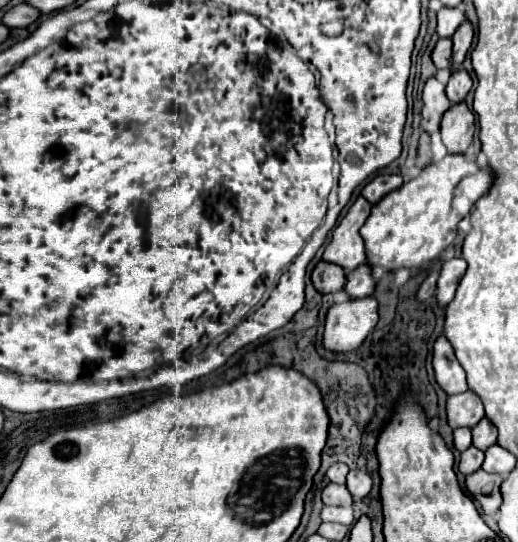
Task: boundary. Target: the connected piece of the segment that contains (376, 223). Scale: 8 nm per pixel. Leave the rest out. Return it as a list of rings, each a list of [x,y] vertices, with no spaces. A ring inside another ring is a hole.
[[[448,154],[444,160],[426,166],[420,176],[372,206],[372,212],[360,230],[360,236],[366,242],[366,264],[396,272],[398,268],[418,268],[424,262],[438,258],[442,250],[454,242],[458,222],[470,214],[474,202],[490,188],[492,178],[490,170],[482,170],[462,154]]]

